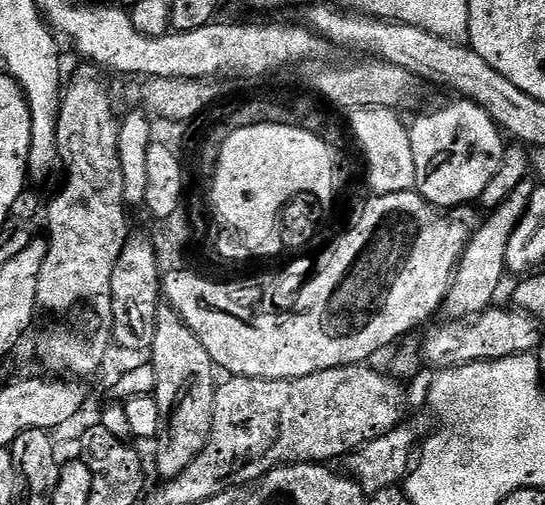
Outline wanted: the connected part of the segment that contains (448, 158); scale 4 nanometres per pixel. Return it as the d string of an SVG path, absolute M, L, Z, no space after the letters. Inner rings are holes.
M465 98L453 101L453 104L429 116L420 116L410 124L416 171L415 191L441 210L468 206L479 201L486 186L490 186L494 174L498 174L506 147L505 137L490 114L482 110L482 106Z

